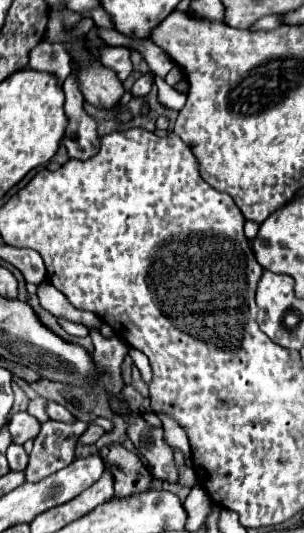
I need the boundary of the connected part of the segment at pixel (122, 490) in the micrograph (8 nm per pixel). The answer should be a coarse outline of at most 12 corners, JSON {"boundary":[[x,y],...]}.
{"boundary":[[121,444],[101,448],[115,496],[149,488],[153,478]]}

